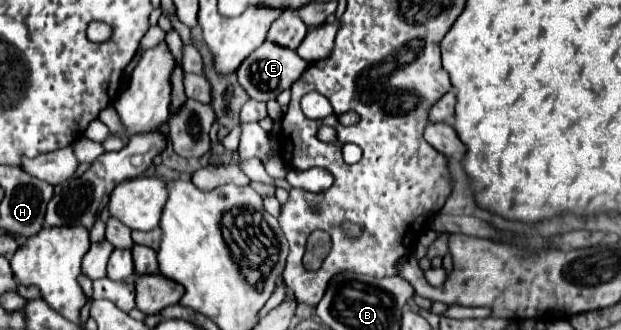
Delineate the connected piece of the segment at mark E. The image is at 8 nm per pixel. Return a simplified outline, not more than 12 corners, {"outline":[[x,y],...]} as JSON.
{"outline":[[264,42],[238,68],[254,100],[274,100],[308,62]]}

